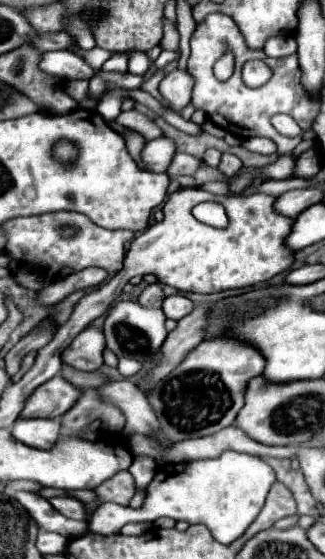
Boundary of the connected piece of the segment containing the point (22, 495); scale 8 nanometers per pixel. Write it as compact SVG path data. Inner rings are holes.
M18 491L16 501L32 515L32 519L38 523L38 527L42 531L54 531L54 533L60 533L60 535L72 539L72 537L82 535L88 529L88 525L84 521L74 521L68 517L62 517L46 499L42 499L36 493Z

